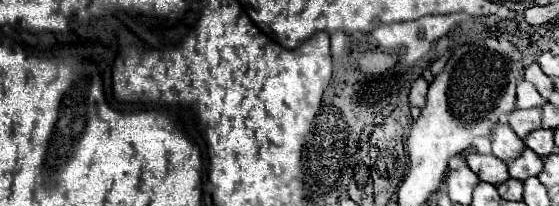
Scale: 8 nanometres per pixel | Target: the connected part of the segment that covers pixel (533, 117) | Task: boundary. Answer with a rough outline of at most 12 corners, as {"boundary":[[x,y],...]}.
{"boundary":[[540,107],[512,111],[508,125],[518,137],[540,129]]}

